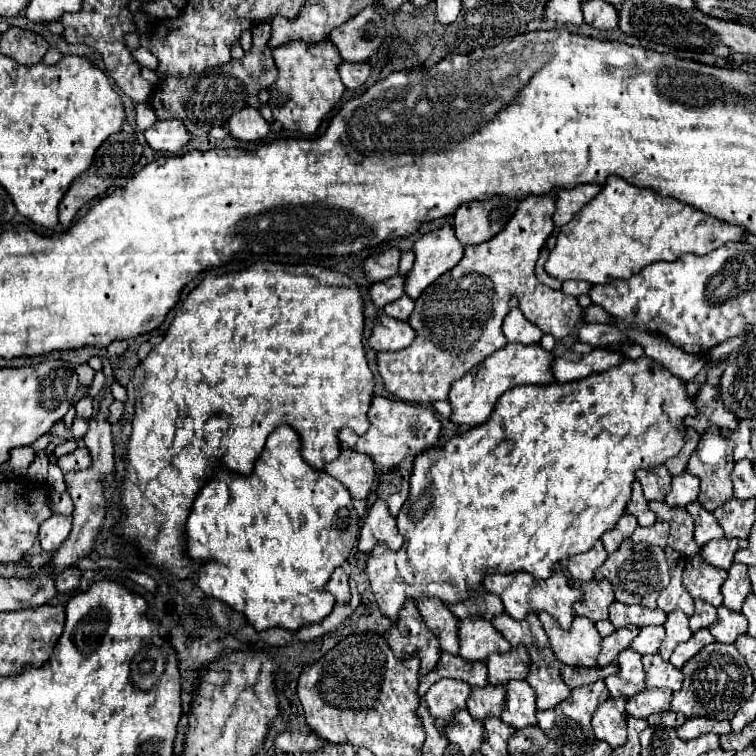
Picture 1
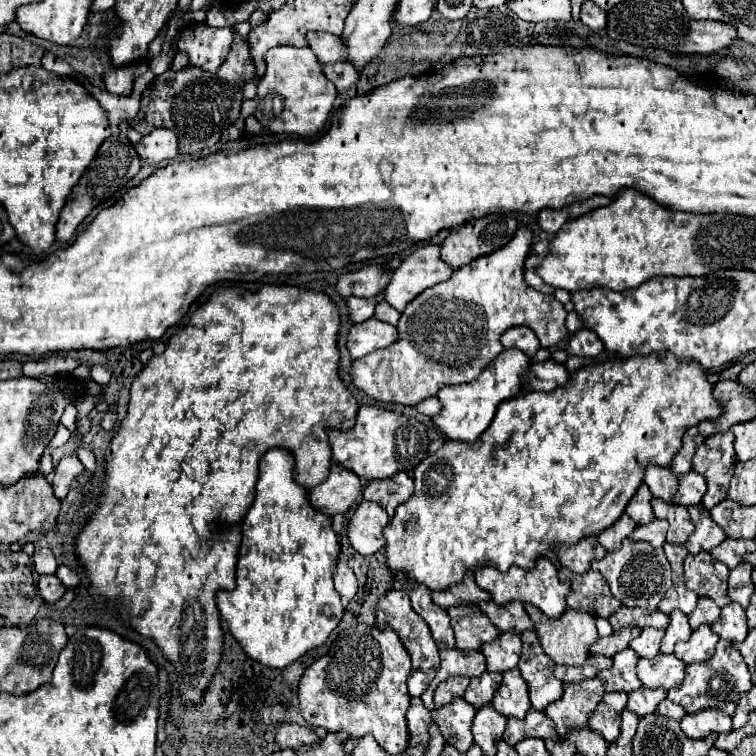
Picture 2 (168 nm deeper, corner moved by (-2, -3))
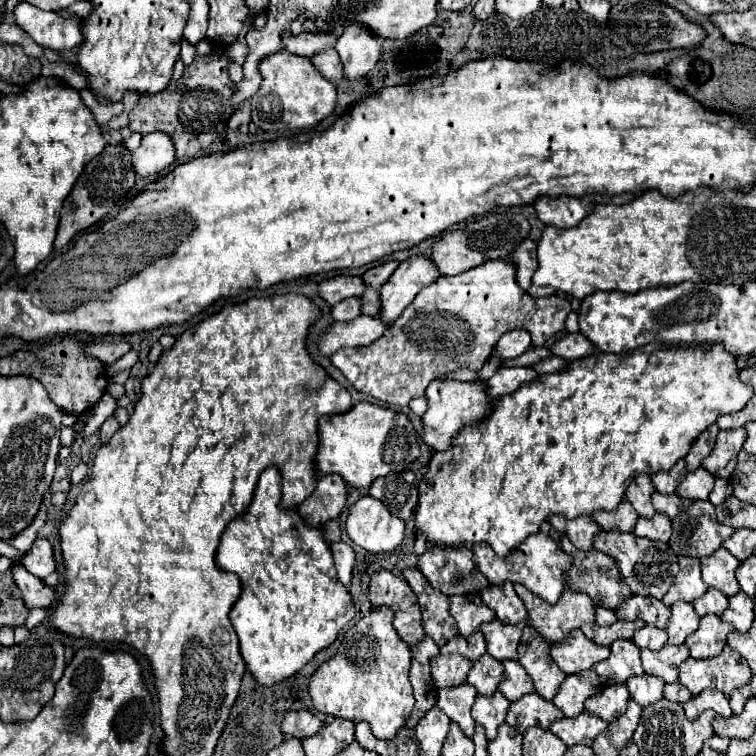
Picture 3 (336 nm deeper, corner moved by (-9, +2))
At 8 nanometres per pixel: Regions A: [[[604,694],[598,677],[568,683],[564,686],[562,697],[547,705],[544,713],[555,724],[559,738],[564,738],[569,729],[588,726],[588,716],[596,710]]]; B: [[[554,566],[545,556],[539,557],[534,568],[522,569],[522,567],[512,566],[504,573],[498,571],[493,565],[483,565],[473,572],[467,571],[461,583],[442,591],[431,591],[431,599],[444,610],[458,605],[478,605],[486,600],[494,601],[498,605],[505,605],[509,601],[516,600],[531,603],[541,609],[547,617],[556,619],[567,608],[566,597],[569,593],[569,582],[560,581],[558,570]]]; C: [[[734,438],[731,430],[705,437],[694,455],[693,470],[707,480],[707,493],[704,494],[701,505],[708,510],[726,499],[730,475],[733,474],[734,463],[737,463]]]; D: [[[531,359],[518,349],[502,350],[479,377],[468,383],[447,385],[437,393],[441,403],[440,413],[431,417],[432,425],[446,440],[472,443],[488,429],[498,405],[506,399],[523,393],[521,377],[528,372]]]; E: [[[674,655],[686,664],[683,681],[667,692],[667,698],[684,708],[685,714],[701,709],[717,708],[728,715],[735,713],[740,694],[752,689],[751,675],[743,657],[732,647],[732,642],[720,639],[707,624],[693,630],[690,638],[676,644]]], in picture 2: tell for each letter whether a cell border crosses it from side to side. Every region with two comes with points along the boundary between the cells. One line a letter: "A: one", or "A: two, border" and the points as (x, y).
A: one
B: two, border (473, 572), (472, 576), (475, 582), (489, 594), (491, 599)
C: one
D: one
E: two, border (719, 638), (714, 647), (714, 652), (709, 658), (701, 662), (686, 664)

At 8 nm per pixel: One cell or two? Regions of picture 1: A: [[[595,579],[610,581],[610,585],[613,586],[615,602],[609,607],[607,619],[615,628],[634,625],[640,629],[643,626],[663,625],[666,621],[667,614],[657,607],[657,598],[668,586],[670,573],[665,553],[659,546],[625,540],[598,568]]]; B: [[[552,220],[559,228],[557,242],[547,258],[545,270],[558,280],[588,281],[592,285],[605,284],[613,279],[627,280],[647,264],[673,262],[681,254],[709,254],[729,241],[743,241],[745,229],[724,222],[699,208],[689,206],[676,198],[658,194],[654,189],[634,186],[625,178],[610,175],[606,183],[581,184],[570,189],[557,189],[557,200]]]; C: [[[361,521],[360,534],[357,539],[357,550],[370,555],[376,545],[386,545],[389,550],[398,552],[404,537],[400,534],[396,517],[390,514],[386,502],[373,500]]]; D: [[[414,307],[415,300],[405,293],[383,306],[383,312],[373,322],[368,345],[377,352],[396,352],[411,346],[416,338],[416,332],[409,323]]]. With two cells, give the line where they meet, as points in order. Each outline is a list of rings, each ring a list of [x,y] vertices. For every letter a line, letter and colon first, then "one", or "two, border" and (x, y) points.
A: two, border (615, 601), (638, 604), (649, 609), (656, 607)
B: two, border (602, 185), (596, 195), (559, 228)
C: one
D: two, border (382, 313), (395, 317), (408, 321)

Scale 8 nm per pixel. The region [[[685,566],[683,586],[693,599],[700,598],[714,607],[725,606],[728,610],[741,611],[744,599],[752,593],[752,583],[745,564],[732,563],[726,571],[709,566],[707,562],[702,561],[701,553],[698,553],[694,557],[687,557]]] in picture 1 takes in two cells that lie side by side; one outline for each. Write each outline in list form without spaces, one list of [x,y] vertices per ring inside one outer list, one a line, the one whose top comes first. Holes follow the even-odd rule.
[[[701,553],[687,557],[685,566],[683,586],[688,594],[693,599],[700,598],[714,607],[721,606],[723,602],[721,587],[728,578],[728,571],[709,566],[707,562],[702,561]]]
[[[732,563],[728,571],[728,578],[721,587],[723,602],[728,610],[741,611],[744,599],[752,593],[752,583],[745,564]]]

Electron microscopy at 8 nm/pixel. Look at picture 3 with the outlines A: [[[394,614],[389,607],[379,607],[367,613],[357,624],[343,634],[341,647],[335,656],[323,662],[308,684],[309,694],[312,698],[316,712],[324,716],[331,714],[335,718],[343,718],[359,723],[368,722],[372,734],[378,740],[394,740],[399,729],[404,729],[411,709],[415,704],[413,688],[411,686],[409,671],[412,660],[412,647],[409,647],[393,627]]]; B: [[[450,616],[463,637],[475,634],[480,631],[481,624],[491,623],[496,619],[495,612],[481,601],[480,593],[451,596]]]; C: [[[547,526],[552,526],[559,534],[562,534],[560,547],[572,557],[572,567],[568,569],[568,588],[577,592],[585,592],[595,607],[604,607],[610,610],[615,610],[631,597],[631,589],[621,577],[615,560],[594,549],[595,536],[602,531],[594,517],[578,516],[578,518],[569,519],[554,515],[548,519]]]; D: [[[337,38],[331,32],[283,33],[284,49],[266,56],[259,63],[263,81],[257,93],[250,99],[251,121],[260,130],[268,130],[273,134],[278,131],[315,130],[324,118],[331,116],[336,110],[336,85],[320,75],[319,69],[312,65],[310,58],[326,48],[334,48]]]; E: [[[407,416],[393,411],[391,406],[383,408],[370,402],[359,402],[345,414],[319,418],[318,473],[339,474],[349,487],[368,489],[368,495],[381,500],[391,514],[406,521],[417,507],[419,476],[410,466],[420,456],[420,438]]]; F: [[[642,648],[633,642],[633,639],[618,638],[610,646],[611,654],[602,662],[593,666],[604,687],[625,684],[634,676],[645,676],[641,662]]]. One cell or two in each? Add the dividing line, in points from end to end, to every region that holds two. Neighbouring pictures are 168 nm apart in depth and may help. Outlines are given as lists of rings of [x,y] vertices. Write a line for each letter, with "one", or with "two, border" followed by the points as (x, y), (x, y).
A: one
B: one
C: two, border (562, 535), (564, 534), (577, 549), (583, 551), (593, 549)
D: two, border (284, 49), (298, 55), (305, 55), (309, 59)
E: two, border (409, 469), (386, 473), (376, 478), (368, 489)
F: one

